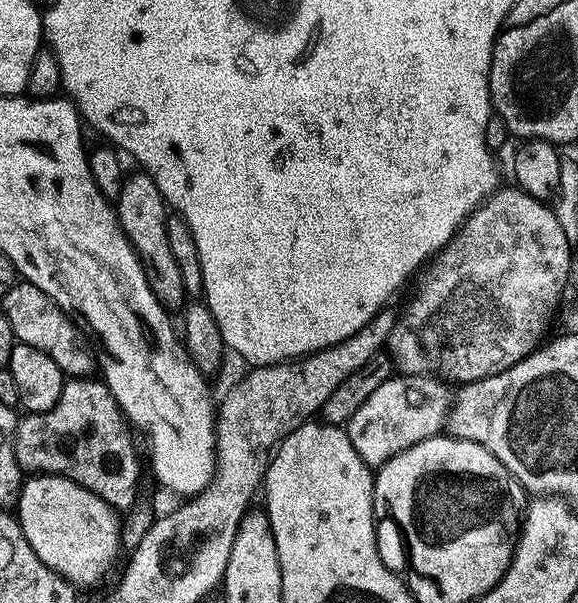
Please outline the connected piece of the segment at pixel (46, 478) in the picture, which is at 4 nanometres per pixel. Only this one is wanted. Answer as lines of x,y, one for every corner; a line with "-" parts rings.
47,474
29,475
20,486
19,506
20,528
26,534
26,542
30,542
34,554
38,554
38,558
42,558
42,562
46,562
50,570
54,570
59,576
65,576
74,586
98,583
111,568
116,551
121,551
122,524
117,513
96,494
70,478

